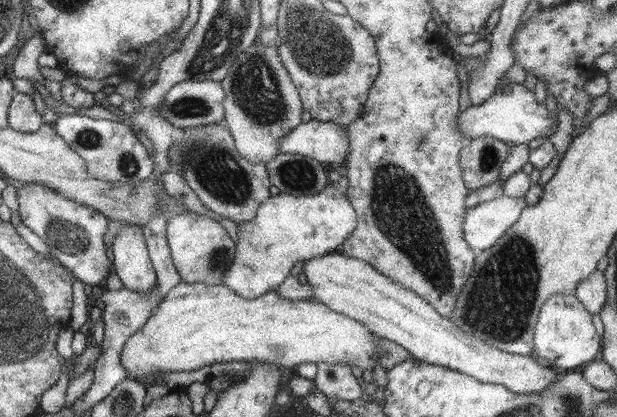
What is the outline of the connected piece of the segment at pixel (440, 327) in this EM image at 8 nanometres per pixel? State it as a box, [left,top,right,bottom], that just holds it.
[301,251,560,394]

